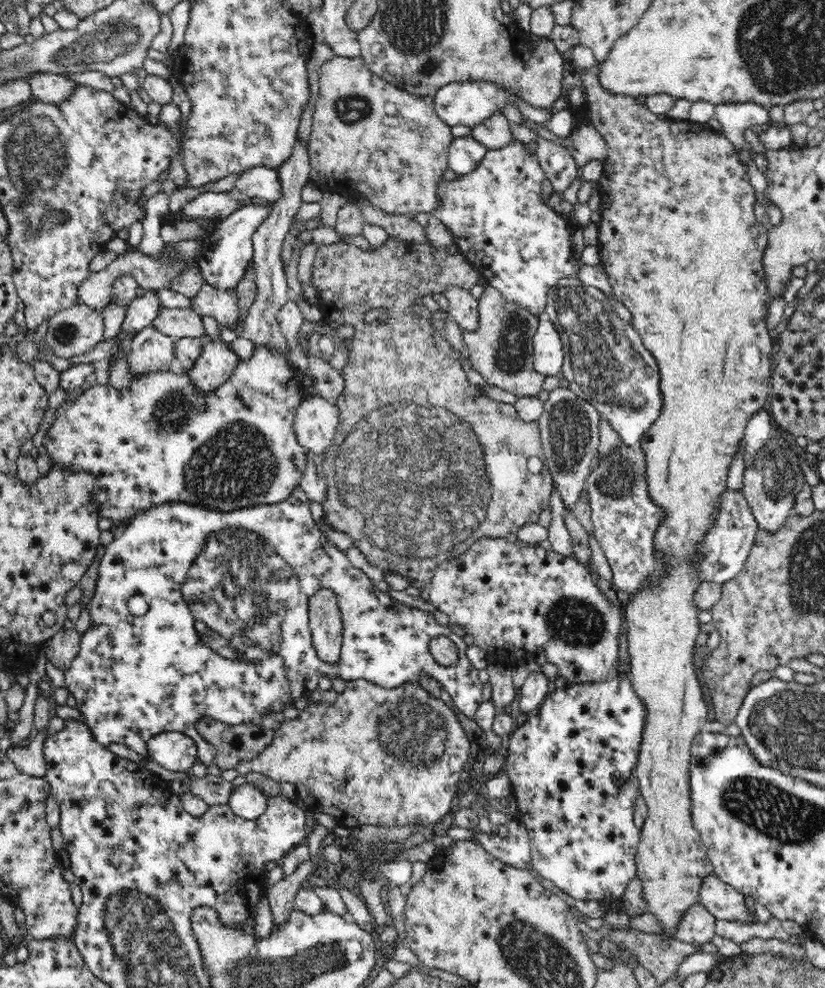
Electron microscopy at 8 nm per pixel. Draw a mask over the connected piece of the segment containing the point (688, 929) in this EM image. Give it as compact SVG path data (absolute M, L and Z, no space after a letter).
M700 902L693 904L678 920L670 939L680 940L696 947L707 944L715 937L716 919Z

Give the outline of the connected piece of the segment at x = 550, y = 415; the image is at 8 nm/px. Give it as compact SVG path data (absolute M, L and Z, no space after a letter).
M551 388L548 400L543 402L543 413L537 424L541 432L541 441L546 458L544 463L552 475L555 489L565 504L565 510L574 511L576 501L584 490L584 478L588 476L588 472L594 467L599 452L599 422L601 421L601 417L601 414L592 404L580 399L569 388Z

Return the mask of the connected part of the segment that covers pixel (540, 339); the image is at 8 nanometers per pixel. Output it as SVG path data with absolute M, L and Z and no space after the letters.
M547 313L540 318L532 343L533 364L536 372L543 374L546 378L554 377L563 367L563 345Z

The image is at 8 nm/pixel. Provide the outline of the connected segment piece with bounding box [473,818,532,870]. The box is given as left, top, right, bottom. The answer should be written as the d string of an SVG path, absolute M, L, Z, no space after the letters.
M516 818L511 819L508 838L497 835L486 836L476 832L473 840L480 843L493 857L519 870L528 870L532 862L531 843L528 829Z

